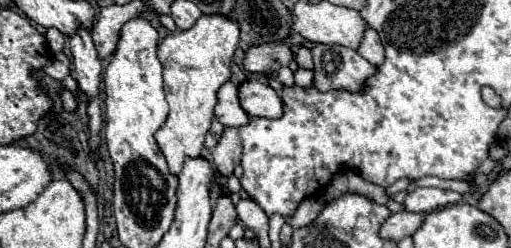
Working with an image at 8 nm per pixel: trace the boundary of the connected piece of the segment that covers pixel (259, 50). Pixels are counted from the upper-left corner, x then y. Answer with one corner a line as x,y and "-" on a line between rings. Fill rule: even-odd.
294,35
292,39
284,39
284,43
264,43
264,47
252,47
252,51
246,51
244,55
244,71
264,75
268,85
276,91
280,91
280,83
272,79
274,73
280,71
280,65
288,65
294,59
292,45
300,44
307,47
314,47
314,43

